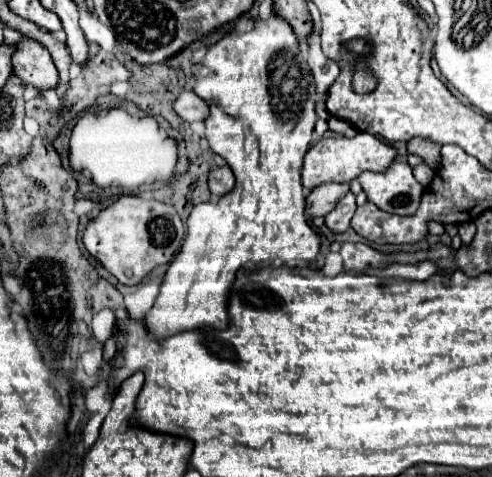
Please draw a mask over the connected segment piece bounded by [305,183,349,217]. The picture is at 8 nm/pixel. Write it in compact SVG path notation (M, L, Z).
M337 183L335 191L311 191L307 197L305 211L309 217L325 217L329 211L333 211L337 201L347 193L349 193L349 185L345 183Z

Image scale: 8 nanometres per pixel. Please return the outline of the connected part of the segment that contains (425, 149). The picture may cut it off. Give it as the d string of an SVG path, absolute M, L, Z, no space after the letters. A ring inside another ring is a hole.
M411 139L409 141L409 153L421 155L431 169L439 169L439 163L441 163L441 145L433 143L433 141Z

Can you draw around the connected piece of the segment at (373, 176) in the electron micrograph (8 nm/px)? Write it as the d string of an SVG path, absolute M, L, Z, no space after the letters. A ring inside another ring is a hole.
M395 161L389 171L361 173L361 187L371 203L387 213L413 215L419 209L425 187L413 177L409 163Z

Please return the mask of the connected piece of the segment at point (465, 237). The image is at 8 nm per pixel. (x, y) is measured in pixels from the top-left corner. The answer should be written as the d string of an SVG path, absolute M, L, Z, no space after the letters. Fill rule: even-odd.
M467 221L467 223L459 223L457 225L459 227L459 237L461 237L461 241L463 241L463 245L469 245L469 241L473 239L473 235L475 235L475 223L473 221Z

